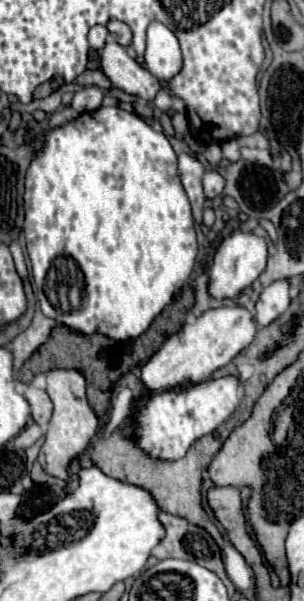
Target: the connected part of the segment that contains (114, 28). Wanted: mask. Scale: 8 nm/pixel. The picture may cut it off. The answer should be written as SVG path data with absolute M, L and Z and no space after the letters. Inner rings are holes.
M110 20L110 22L106 24L106 28L108 28L108 32L112 34L112 38L114 38L120 46L128 46L128 44L130 44L132 32L130 32L130 28L128 28L126 24L122 24L120 20Z

